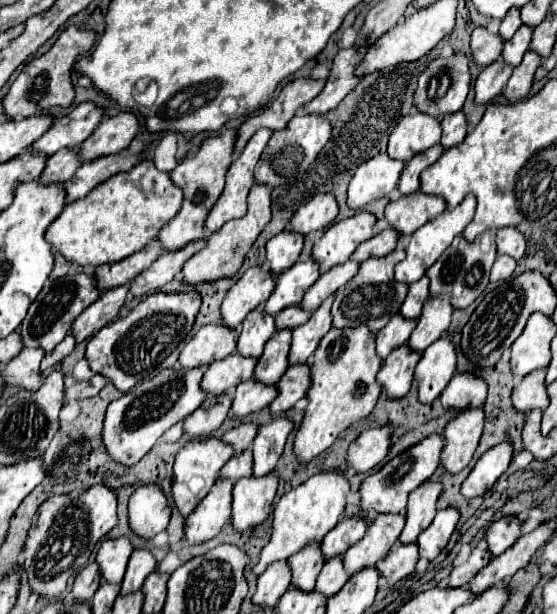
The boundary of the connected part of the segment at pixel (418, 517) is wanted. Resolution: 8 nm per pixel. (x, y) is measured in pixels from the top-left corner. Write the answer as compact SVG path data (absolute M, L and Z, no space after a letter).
M422 483L416 491L408 497L408 515L406 525L398 537L398 543L414 543L416 537L432 523L436 515L436 499L442 491L440 483Z

